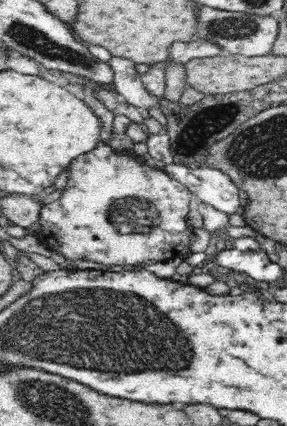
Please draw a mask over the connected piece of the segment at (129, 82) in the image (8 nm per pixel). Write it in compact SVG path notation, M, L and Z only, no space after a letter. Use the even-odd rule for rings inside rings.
M113 57L110 68L112 68L112 87L130 105L140 109L150 110L158 108L161 97L151 95L145 88L134 69L135 64L122 58Z

